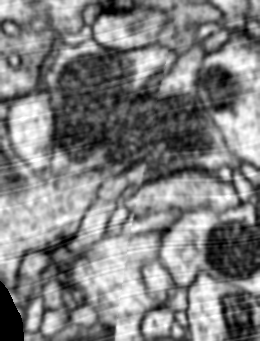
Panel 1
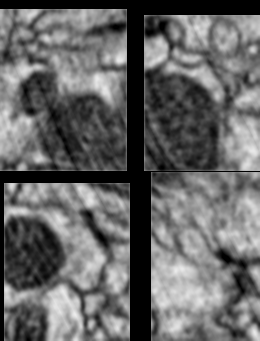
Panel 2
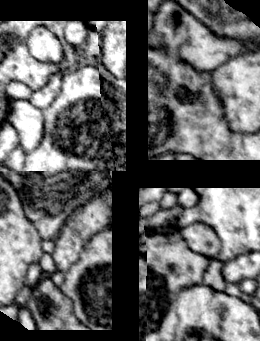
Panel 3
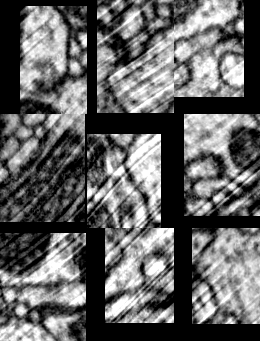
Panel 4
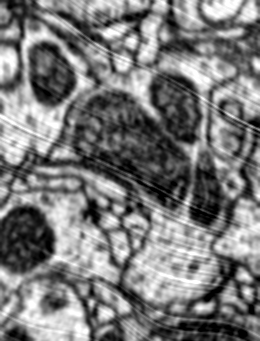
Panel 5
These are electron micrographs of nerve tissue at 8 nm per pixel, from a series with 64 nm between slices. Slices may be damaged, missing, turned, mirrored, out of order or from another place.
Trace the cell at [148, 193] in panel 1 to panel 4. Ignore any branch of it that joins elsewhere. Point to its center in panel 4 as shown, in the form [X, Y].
[65, 296]

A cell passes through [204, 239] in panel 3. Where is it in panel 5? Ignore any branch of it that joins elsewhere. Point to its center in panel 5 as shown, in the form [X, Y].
[122, 249]

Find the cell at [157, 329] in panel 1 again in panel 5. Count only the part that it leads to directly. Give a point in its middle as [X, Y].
[112, 296]

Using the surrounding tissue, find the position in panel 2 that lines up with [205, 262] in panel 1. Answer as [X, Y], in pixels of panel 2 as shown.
[59, 267]

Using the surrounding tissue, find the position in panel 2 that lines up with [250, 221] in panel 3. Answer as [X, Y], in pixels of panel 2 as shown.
[176, 295]

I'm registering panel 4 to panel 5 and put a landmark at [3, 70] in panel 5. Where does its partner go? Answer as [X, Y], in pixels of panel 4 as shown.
[207, 158]

